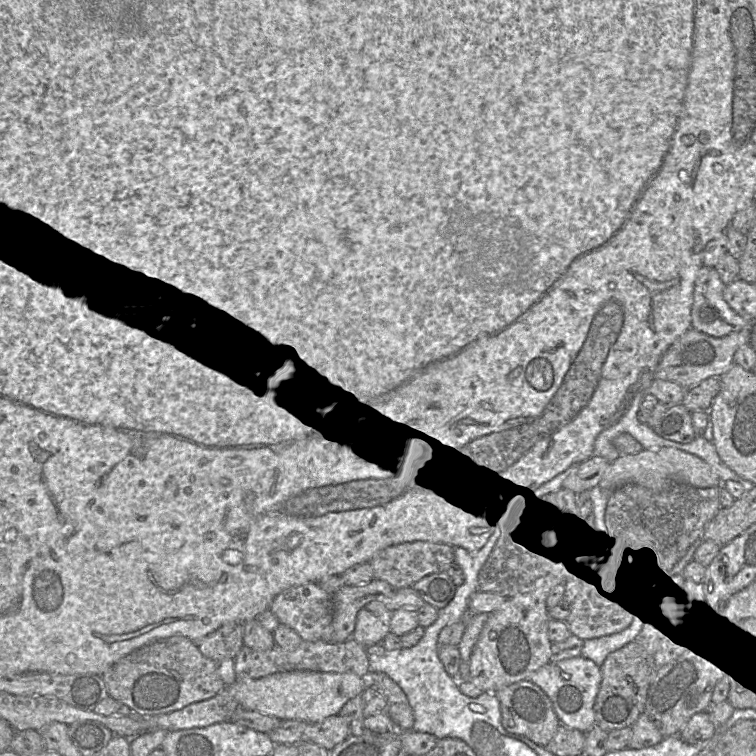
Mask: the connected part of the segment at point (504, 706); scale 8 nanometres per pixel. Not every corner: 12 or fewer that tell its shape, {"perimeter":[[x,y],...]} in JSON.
{"perimeter":[[539,686],[495,694],[507,732],[548,745],[561,723]]}

